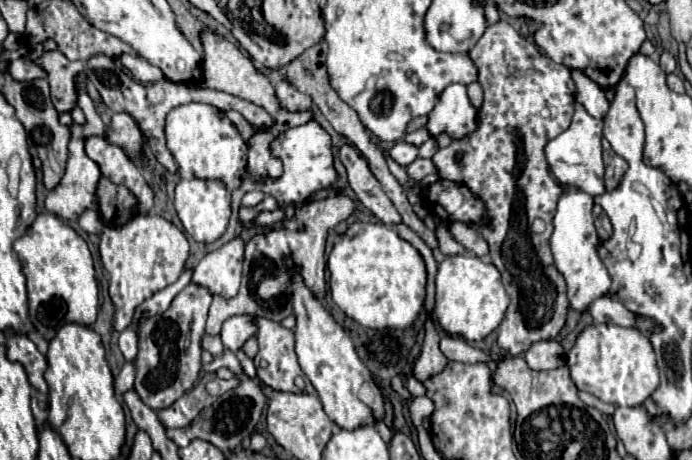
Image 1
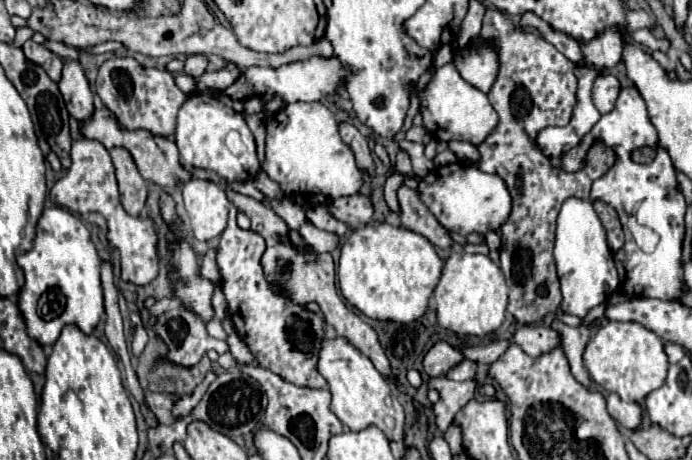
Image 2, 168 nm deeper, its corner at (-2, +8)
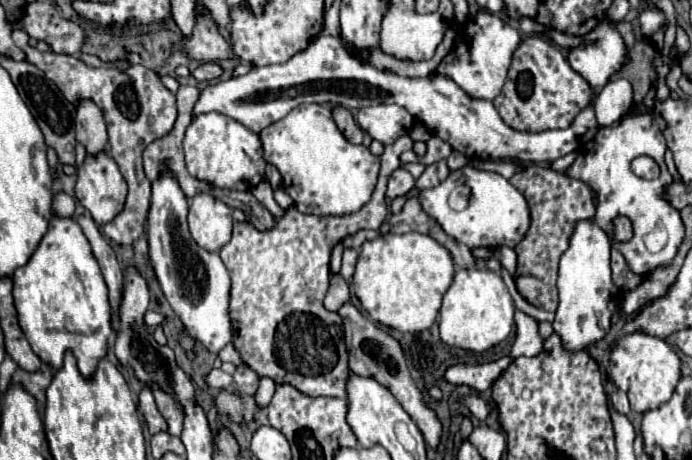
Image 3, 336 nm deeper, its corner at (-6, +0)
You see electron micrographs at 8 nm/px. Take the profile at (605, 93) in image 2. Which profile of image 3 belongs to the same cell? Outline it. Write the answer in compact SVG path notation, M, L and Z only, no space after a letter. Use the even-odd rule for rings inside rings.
M609 80L605 88L597 94L595 100L595 116L599 126L611 126L613 122L621 120L633 108L633 88L629 80Z

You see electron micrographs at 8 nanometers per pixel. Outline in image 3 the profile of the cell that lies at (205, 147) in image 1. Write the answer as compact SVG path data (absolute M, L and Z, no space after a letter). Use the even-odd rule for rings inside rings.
M209 112L195 116L191 126L187 128L183 148L189 174L197 180L209 182L215 188L251 190L265 178L267 162L263 158L259 136L223 114Z

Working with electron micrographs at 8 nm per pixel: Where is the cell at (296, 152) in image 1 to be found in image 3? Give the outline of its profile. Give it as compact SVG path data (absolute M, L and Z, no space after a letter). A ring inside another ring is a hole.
M301 104L279 122L261 130L259 138L263 142L265 160L277 166L283 176L285 192L303 214L353 214L369 202L377 184L379 156L373 156L363 144L351 144L335 126L327 104Z

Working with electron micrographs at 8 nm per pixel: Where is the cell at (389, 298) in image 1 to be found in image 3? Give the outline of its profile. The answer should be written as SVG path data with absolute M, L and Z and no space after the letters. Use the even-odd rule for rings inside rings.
M419 232L383 234L371 242L365 242L359 250L359 262L353 274L355 294L369 316L399 332L413 334L433 326L443 294L451 282L453 258L449 250Z

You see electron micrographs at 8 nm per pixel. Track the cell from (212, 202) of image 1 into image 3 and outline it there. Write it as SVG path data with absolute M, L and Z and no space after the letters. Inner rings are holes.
M197 194L189 208L189 230L193 240L207 252L219 252L231 238L231 208L211 194Z

